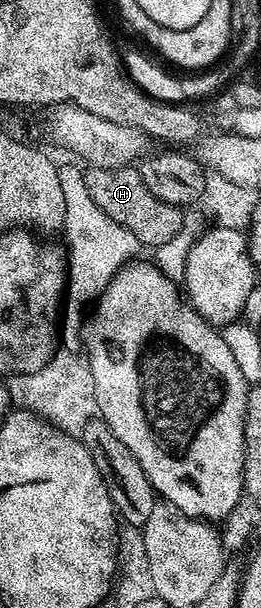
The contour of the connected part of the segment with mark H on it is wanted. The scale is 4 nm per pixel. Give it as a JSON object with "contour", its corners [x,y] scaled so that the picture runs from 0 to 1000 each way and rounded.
{"contour":[[[360,273],[322,280],[330,296],[330,316],[345,316],[345,329],[437,362],[437,368],[467,368],[483,382],[521,390],[540,406],[613,405],[640,408],[651,395],[682,388],[682,382],[705,367],[709,347],[667,336],[613,329],[563,309],[556,298],[536,288],[533,278],[506,273],[456,273],[425,280]]]}

